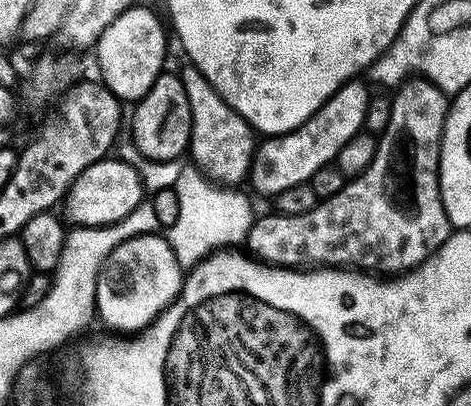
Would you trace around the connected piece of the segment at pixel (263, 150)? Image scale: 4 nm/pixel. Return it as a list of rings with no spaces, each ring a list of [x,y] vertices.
[[[356,77],[345,85],[341,85],[341,89],[337,89],[337,93],[333,93],[333,97],[325,100],[304,123],[297,125],[297,129],[293,129],[284,135],[273,135],[264,138],[256,146],[255,156],[251,162],[249,184],[251,183],[252,189],[257,194],[276,197],[283,190],[289,189],[290,186],[297,186],[302,183],[310,184],[313,173],[317,173],[317,169],[321,169],[327,163],[333,163],[338,160],[341,149],[345,146],[345,141],[349,141],[349,137],[353,137],[363,131],[365,109],[369,109],[369,101],[373,91],[366,82],[363,84],[361,80],[362,78]]]

